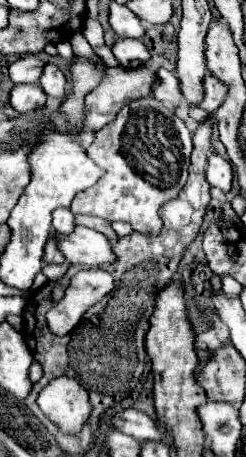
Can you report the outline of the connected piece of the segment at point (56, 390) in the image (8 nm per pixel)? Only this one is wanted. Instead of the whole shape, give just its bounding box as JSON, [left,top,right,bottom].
[38,377,90,433]

